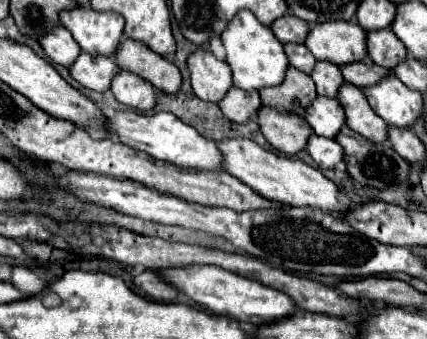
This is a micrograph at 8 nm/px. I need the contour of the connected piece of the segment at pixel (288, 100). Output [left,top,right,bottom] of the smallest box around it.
[259,67,317,115]

